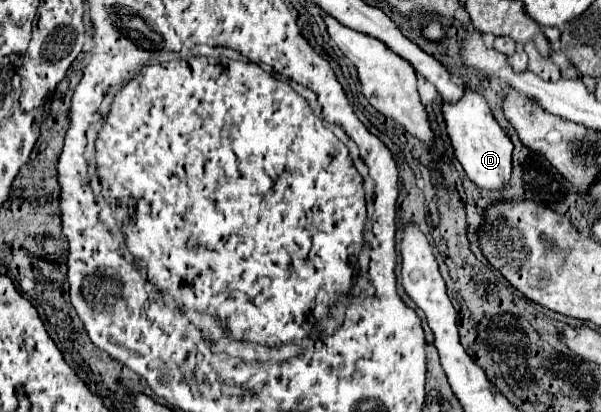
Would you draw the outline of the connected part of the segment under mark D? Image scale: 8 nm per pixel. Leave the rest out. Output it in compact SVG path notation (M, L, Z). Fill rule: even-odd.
M466 91L458 103L454 105L444 103L444 119L446 119L446 133L454 147L454 155L464 167L470 181L480 189L500 193L512 177L514 145L506 135L506 131L498 125L494 115L490 113L484 97L474 91Z

